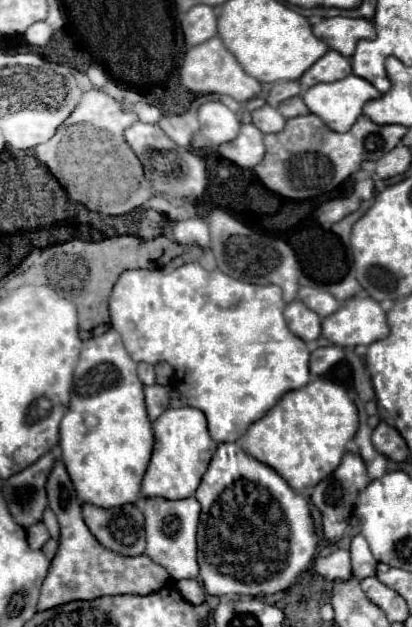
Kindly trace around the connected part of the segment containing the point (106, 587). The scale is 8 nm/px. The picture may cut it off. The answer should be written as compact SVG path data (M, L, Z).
M57 459L49 475L47 497L49 497L49 507L57 515L61 535L59 535L57 553L51 561L49 573L41 587L37 611L45 611L49 607L57 607L77 599L97 599L103 595L125 595L125 593L149 595L165 585L165 581L169 579L169 573L161 565L153 563L147 555L137 555L137 557L117 555L115 551L101 547L101 543L93 539L93 533L83 523L81 503L77 499L77 493L73 489L73 483L61 459Z

